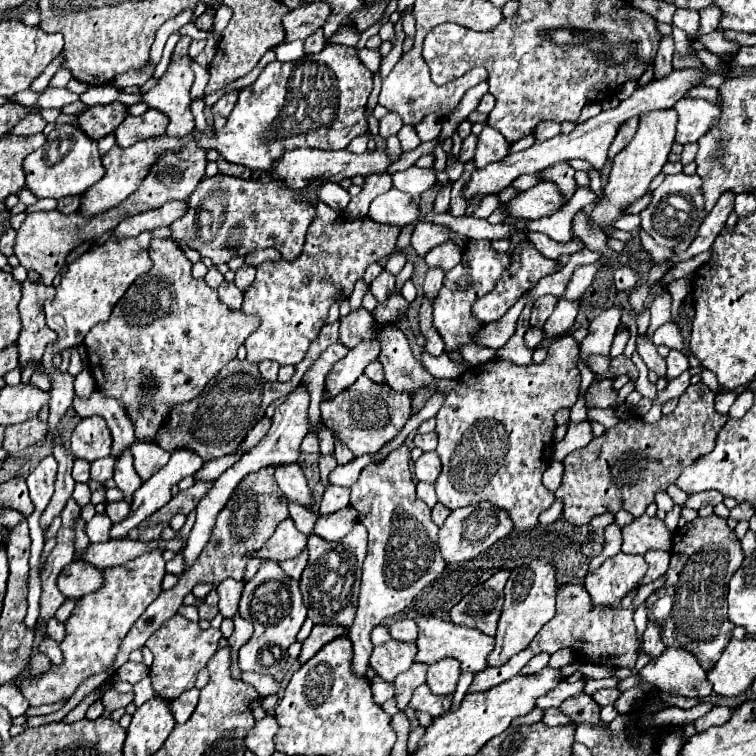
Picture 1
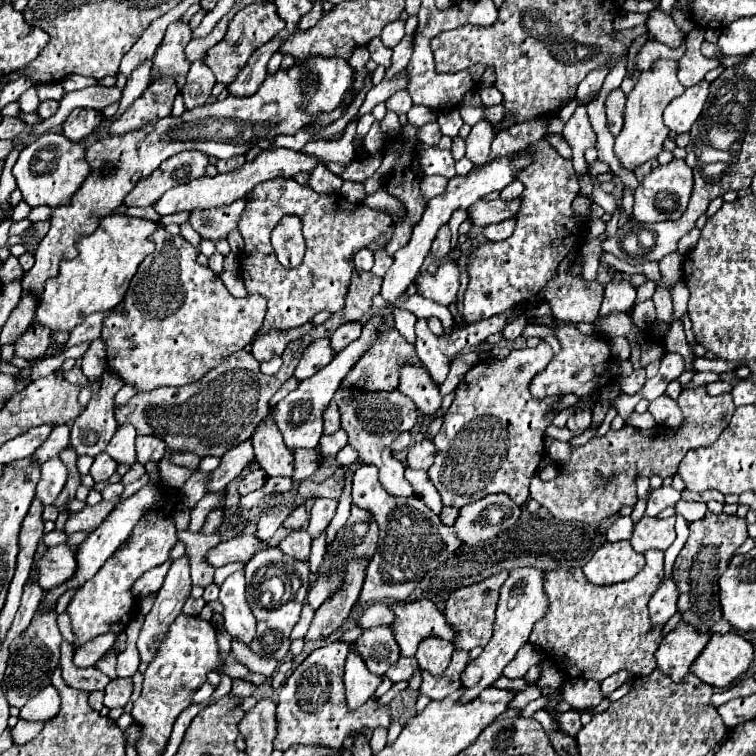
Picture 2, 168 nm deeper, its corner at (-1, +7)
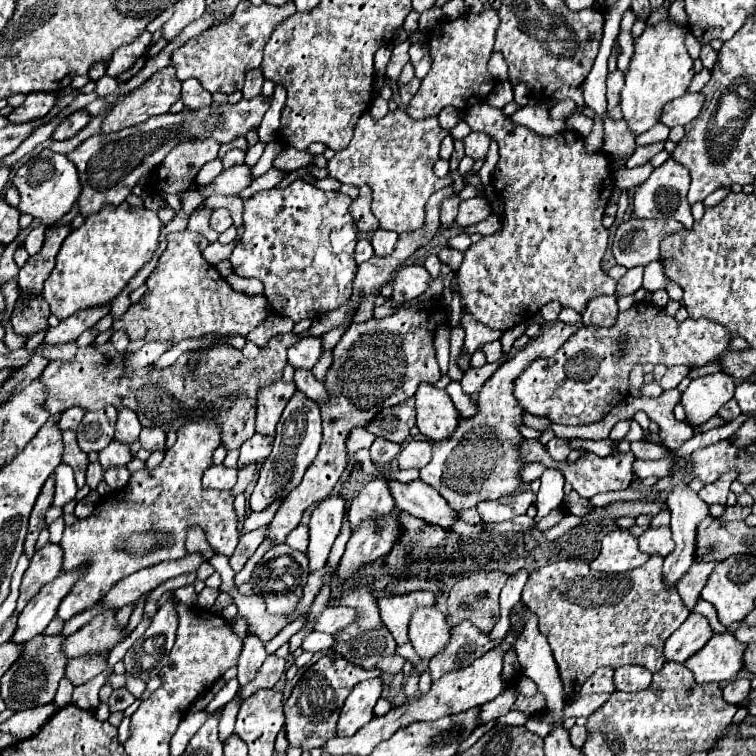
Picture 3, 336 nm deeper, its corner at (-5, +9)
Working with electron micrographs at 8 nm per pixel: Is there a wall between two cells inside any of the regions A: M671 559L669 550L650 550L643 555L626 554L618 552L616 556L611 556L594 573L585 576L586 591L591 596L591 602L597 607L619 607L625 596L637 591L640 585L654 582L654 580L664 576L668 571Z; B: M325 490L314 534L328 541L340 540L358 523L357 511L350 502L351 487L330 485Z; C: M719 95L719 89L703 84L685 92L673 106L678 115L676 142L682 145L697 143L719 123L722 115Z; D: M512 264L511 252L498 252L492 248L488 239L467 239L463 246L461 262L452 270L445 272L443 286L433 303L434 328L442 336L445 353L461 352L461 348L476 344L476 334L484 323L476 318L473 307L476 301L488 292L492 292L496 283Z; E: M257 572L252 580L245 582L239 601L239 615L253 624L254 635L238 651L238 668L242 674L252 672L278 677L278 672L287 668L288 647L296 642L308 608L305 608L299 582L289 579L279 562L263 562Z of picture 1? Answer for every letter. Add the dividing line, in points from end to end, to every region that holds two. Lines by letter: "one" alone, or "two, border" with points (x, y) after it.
A: two, border (643, 555), (643, 559), (648, 566), (639, 582), (640, 584)
B: two, border (350, 505), (334, 511), (319, 516)
C: two, border (684, 97), (702, 97), (720, 105)
D: one
E: one

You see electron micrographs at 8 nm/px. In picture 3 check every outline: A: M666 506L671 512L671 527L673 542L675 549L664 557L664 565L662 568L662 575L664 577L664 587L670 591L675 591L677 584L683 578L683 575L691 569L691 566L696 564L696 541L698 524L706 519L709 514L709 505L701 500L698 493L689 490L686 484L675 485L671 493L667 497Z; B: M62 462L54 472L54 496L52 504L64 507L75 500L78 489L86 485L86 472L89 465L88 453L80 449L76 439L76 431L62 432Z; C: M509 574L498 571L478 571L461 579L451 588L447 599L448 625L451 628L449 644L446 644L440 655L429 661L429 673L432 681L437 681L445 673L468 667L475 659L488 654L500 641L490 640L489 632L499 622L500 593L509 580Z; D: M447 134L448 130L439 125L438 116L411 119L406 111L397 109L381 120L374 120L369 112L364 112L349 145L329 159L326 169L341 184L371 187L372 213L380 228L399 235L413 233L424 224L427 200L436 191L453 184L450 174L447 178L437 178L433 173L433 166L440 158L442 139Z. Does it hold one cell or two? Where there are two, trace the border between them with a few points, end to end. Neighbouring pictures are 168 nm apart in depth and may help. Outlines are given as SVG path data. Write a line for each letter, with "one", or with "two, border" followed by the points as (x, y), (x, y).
A: one
B: two, border (62, 462), (65, 462), (72, 468), (73, 478), (78, 488)
C: two, border (451, 628), (466, 619), (487, 634)
D: one

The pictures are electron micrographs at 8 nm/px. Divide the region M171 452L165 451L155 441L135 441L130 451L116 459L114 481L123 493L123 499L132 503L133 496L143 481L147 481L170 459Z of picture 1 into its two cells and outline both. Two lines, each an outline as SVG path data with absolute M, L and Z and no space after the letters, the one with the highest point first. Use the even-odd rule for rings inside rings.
M135 441L129 452L133 456L133 466L137 476L140 476L143 481L147 481L165 466L171 455L171 452L165 451L158 444L155 444L155 441Z
M129 451L124 452L116 459L113 478L116 487L123 493L123 499L128 504L132 503L133 496L142 486L143 480L137 476L133 466L133 456Z

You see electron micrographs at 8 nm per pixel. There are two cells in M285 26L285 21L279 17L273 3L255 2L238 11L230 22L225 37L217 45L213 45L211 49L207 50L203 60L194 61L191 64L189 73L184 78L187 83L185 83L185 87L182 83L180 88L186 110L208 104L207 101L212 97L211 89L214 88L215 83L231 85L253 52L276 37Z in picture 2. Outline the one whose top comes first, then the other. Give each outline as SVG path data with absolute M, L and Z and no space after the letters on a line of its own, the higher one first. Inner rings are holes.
M266 1L250 4L237 12L235 18L230 22L225 37L217 45L207 50L202 62L207 64L210 71L213 71L216 83L231 85L253 52L276 37L285 26L285 21L277 14L275 4Z
M202 60L194 61L184 81L187 83L185 87L182 83L180 94L186 110L208 104L207 101L212 97L211 89L214 88L216 78L206 63L203 63Z

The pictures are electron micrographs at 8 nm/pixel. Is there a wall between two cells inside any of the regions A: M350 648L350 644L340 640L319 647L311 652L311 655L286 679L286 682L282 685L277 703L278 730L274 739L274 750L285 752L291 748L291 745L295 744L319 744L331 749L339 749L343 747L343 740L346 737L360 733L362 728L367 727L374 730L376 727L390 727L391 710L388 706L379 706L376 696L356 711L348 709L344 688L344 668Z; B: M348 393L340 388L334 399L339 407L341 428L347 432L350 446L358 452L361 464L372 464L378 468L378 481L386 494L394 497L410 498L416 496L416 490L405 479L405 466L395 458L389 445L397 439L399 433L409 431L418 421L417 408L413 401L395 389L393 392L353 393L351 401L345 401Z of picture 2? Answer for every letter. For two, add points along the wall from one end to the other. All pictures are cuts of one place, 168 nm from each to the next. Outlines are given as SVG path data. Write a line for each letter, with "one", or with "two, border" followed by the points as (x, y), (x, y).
A: one
B: one

